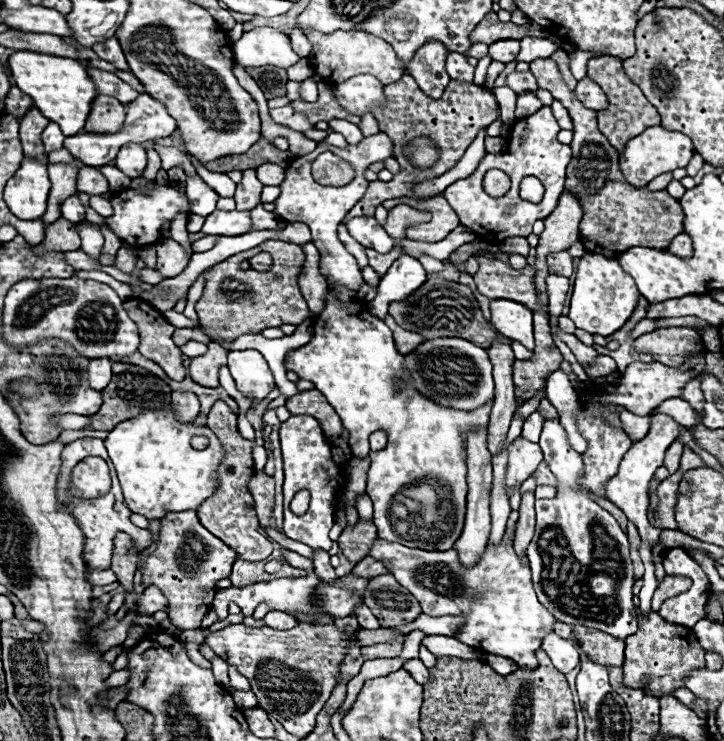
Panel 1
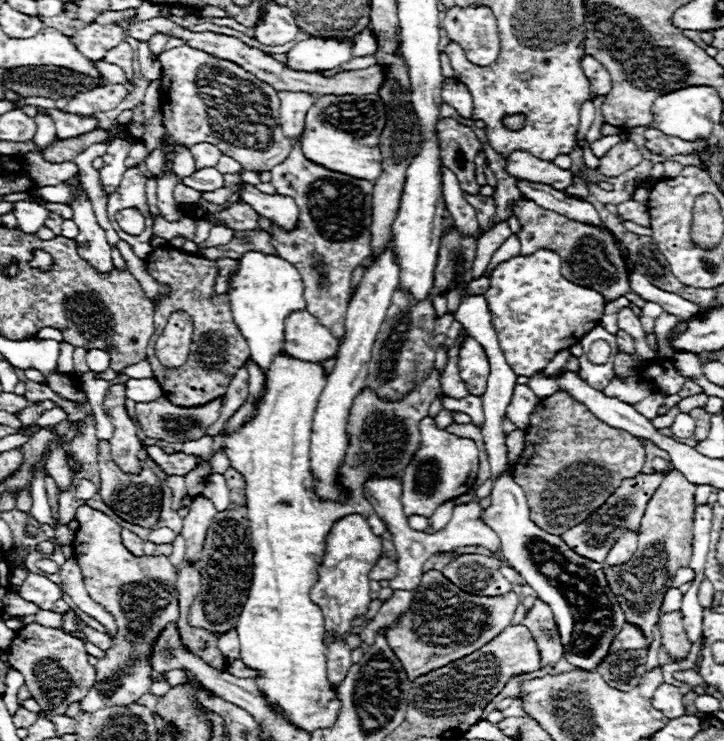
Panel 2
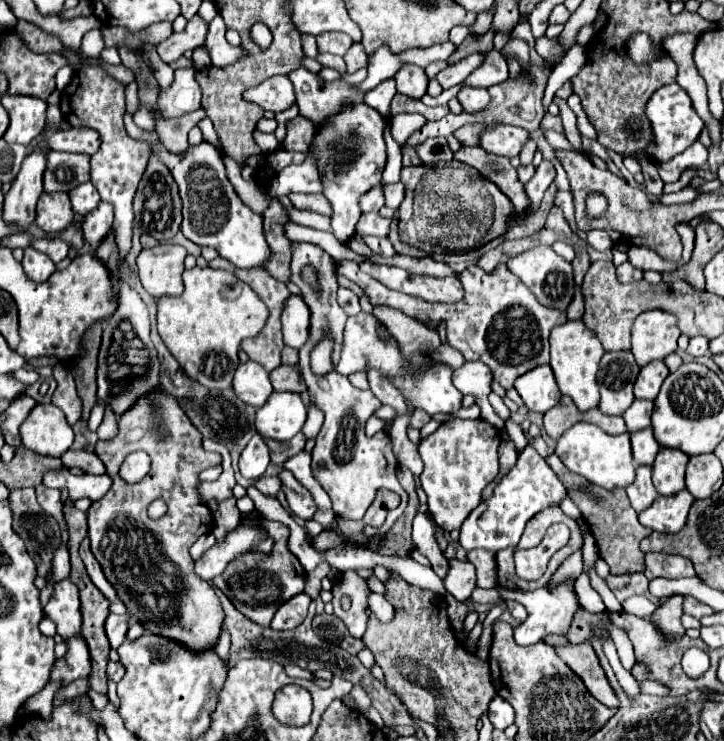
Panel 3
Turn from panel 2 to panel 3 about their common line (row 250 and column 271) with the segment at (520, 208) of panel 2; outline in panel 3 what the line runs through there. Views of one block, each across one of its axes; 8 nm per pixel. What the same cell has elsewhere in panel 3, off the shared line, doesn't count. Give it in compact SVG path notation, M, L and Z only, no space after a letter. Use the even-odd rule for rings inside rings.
M262 520L262 526L276 540L274 552L270 556L264 556L262 552L250 552L246 556L240 556L238 560L230 562L226 570L220 576L216 576L212 582L226 594L226 598L236 606L236 610L242 612L248 620L254 620L262 628L270 628L270 620L274 618L276 610L292 596L304 590L306 570L300 566L296 556L288 550L288 534L290 534L288 528L284 524L274 524L268 520Z

